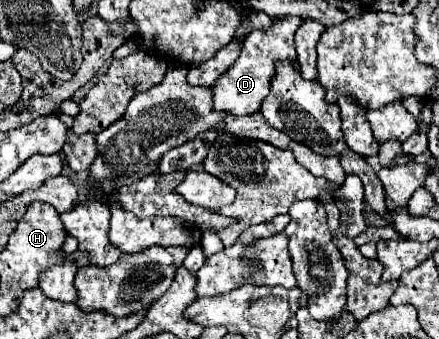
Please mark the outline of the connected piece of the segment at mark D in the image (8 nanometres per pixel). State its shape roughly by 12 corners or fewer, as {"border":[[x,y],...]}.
{"border":[[286,16],[242,40],[214,84],[214,110],[248,116],[268,96],[276,60],[296,60]]}

